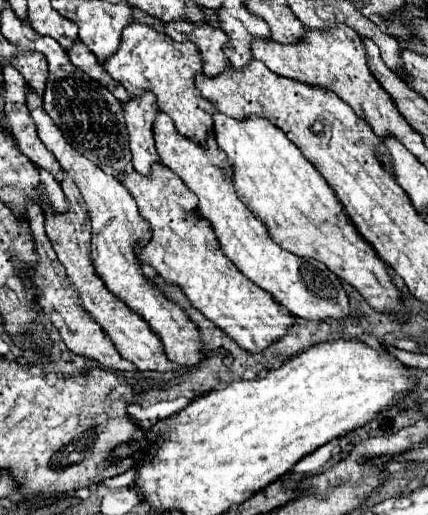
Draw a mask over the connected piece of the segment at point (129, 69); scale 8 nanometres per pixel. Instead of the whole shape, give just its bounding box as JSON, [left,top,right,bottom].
[104,22,218,146]

